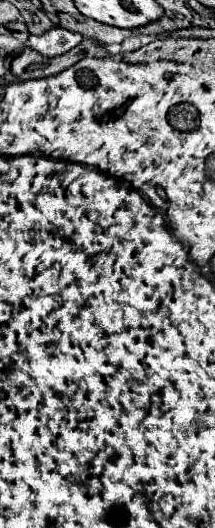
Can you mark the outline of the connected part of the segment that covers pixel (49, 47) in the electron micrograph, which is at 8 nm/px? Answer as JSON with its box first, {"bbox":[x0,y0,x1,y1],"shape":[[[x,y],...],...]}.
{"bbox":[28,28,82,58],"shape":[[[54,28],[54,30],[48,30],[40,36],[30,36],[28,38],[28,46],[32,50],[48,56],[48,58],[60,56],[60,54],[72,50],[80,42],[82,42],[80,34],[70,32],[70,30],[62,30],[62,28]]]}

